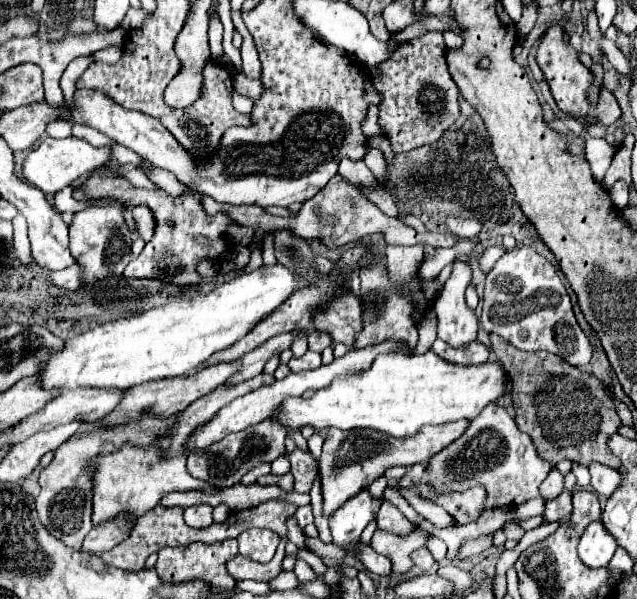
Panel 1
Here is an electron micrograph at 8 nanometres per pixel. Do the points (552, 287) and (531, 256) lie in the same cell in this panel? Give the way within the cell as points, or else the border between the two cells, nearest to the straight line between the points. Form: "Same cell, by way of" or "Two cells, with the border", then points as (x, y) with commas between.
Same cell, by way of (531, 281)

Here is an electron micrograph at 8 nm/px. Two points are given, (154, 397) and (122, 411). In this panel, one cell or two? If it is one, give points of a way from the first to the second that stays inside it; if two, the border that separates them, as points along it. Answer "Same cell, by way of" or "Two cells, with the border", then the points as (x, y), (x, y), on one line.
Same cell, by way of (138, 403)

